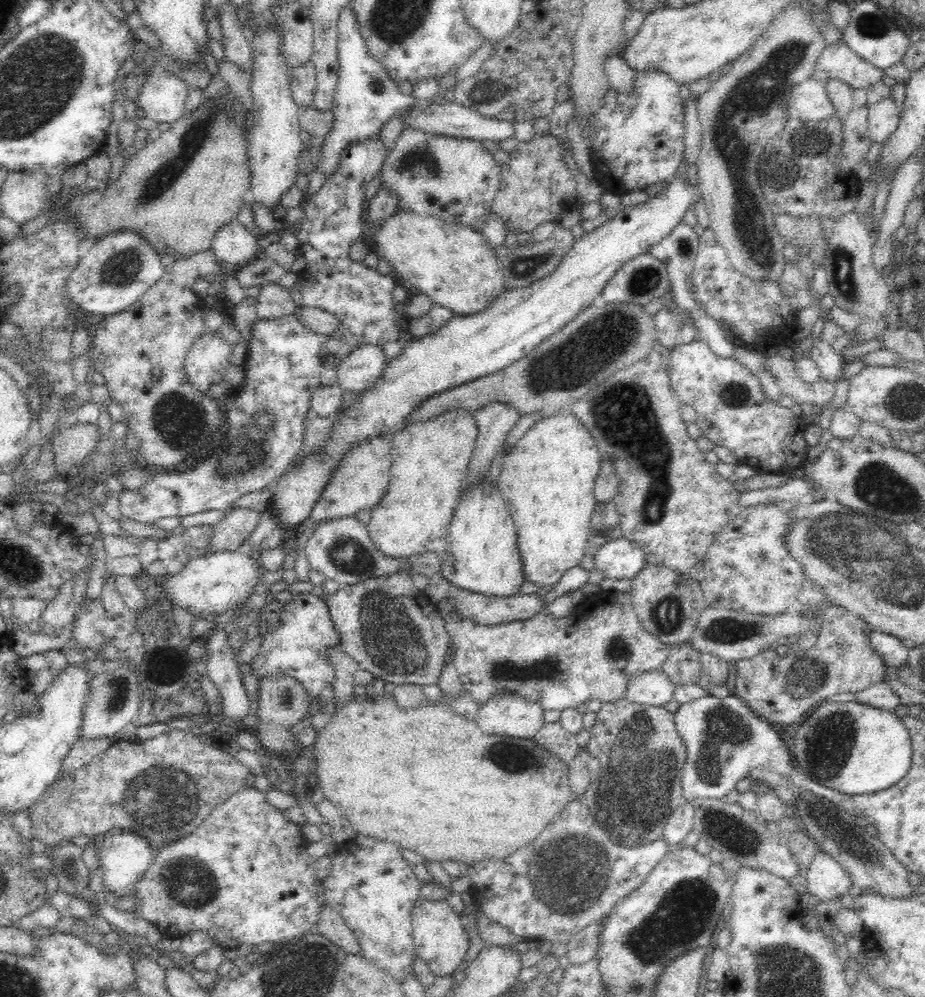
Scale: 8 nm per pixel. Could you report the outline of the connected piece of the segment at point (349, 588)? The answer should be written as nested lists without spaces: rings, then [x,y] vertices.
[[[396,573],[388,577],[370,578],[345,585],[334,594],[326,594],[322,600],[328,605],[334,629],[340,633],[340,649],[357,662],[358,668],[394,685],[436,685],[444,662],[448,660],[446,650],[450,646],[451,636],[445,629],[443,615],[437,605],[429,601],[428,594],[414,587],[411,577],[412,573]]]

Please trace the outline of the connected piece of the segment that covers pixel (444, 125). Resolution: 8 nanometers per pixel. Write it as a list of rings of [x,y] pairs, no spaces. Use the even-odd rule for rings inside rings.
[[[442,102],[428,107],[412,109],[409,115],[403,118],[403,128],[417,128],[428,134],[443,134],[454,138],[468,138],[475,141],[495,140],[500,142],[506,138],[514,137],[514,123],[497,118],[488,118],[475,110],[470,110],[460,103]]]

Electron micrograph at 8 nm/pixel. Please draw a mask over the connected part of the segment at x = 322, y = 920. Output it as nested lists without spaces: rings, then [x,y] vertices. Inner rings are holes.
[[[328,906],[321,909],[315,930],[321,936],[328,938],[330,942],[342,948],[347,954],[359,955],[361,953],[360,944],[352,930],[348,928],[342,916]]]

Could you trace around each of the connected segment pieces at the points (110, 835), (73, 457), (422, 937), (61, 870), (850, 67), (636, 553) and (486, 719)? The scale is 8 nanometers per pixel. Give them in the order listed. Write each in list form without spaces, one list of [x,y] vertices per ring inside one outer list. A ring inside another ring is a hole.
[[[128,829],[112,830],[103,835],[100,850],[97,855],[100,858],[100,875],[102,875],[106,890],[116,896],[128,896],[135,892],[135,884],[143,877],[144,872],[153,861],[152,847],[146,837]]]
[[[77,423],[63,429],[52,444],[57,477],[66,479],[86,456],[95,451],[100,437],[97,425]]]
[[[419,898],[412,910],[412,937],[415,952],[437,977],[455,977],[461,962],[465,960],[469,949],[468,932],[465,930],[464,920],[459,917],[446,899],[430,900]]]
[[[61,841],[45,855],[52,859],[51,874],[58,881],[57,890],[72,897],[81,896],[87,903],[94,902],[91,911],[93,917],[99,919],[101,911],[97,906],[96,894],[88,885],[93,872],[82,859],[82,849],[72,841]]]
[[[840,40],[838,42],[829,44],[822,50],[810,78],[815,78],[817,81],[824,82],[826,78],[835,78],[845,84],[848,84],[854,89],[868,89],[874,84],[882,82],[882,76],[884,76],[883,69],[877,69],[872,66],[868,61],[865,61],[862,57],[858,56],[848,45]]]
[[[624,536],[597,547],[595,570],[602,573],[604,578],[632,579],[646,565],[644,551],[640,549],[640,545]]]
[[[508,693],[488,700],[474,721],[484,734],[526,739],[533,738],[544,726],[543,712],[537,703]]]

